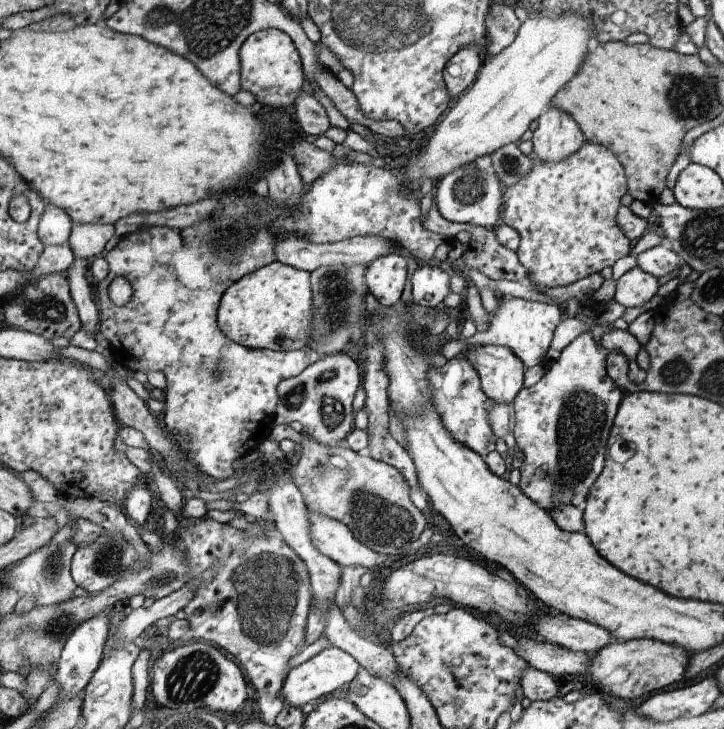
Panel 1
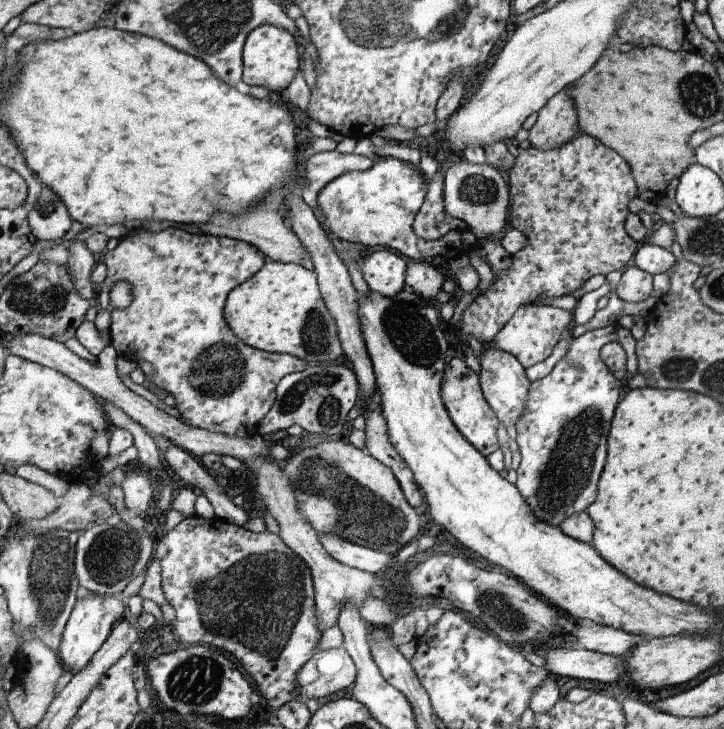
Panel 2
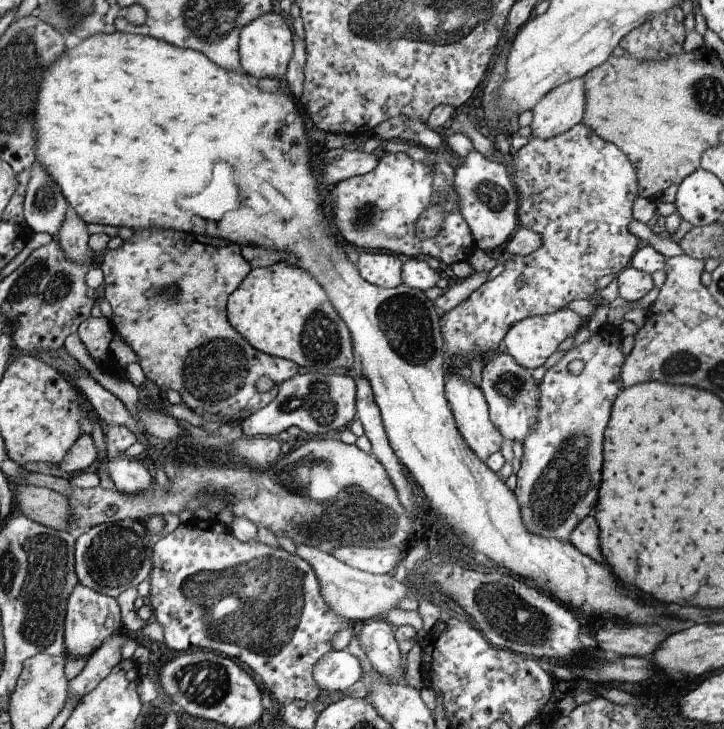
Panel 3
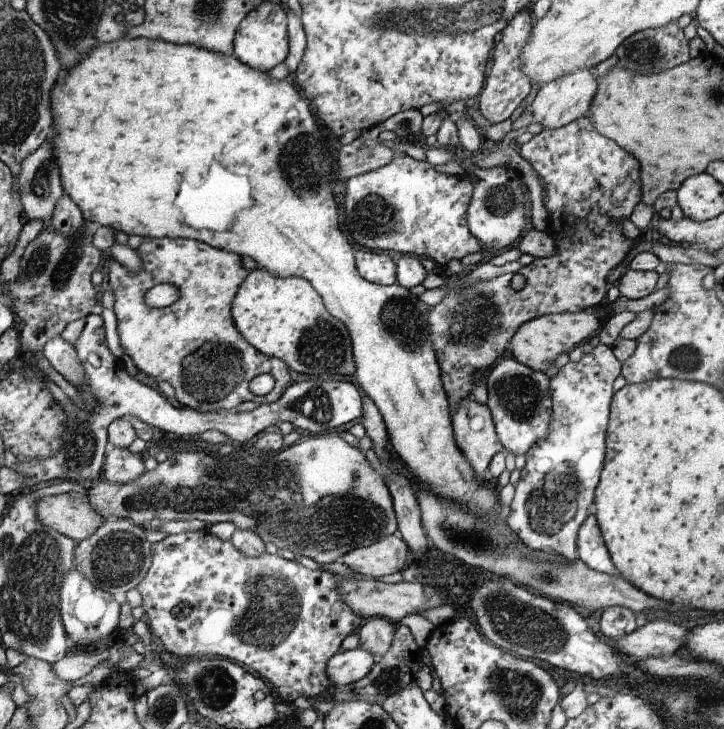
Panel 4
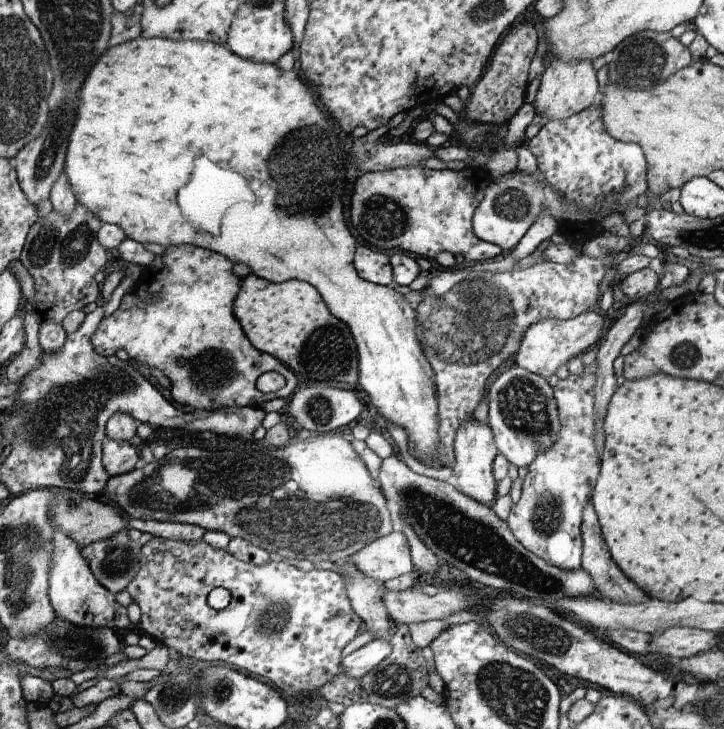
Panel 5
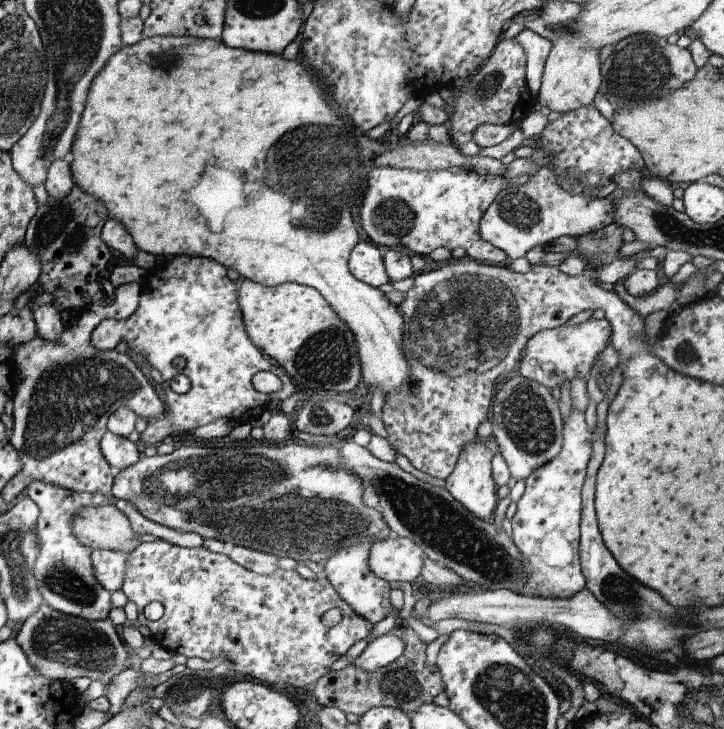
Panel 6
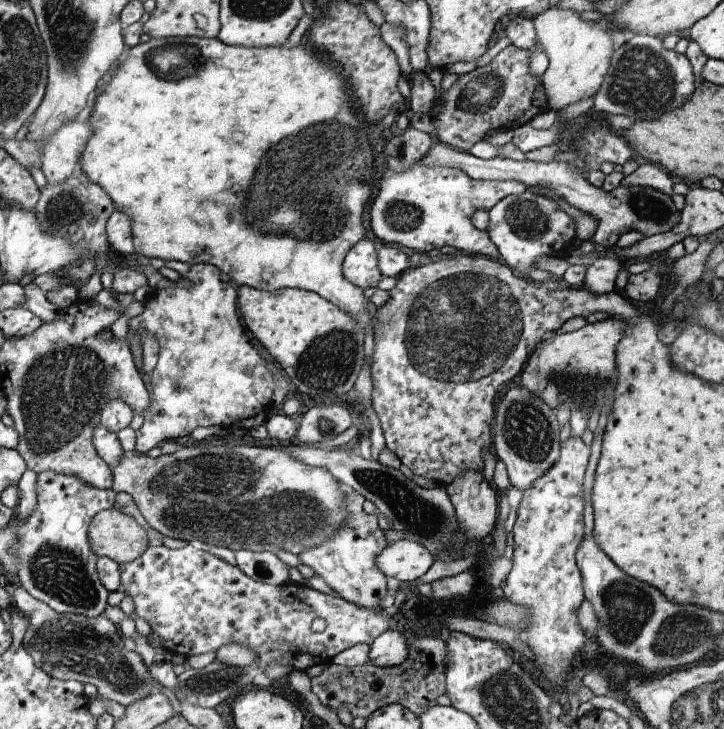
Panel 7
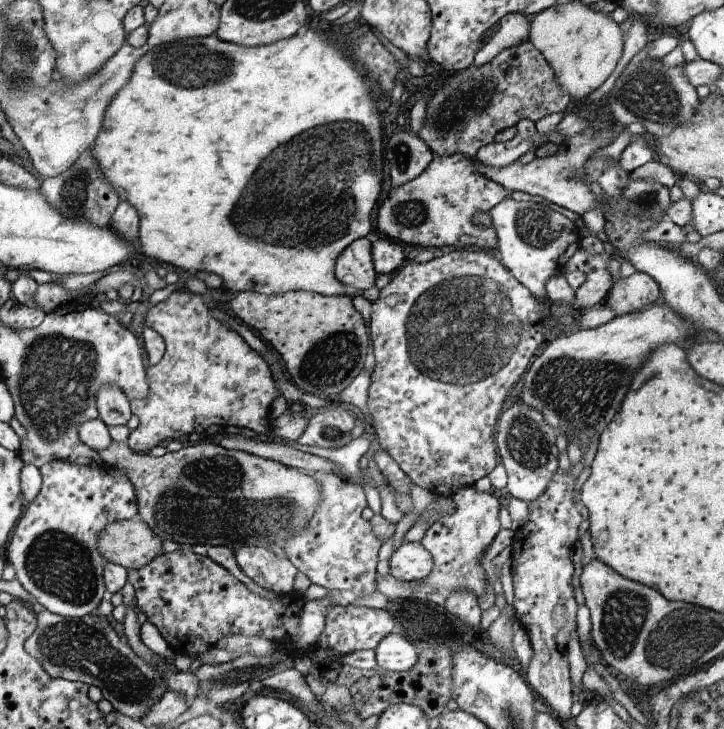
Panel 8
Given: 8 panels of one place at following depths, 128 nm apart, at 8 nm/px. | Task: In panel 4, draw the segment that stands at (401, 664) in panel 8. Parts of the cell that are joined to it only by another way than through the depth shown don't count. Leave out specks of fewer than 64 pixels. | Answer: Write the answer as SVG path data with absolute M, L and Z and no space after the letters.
M360 647L338 651L327 664L327 677L335 688L347 687L364 676L375 666L376 658Z

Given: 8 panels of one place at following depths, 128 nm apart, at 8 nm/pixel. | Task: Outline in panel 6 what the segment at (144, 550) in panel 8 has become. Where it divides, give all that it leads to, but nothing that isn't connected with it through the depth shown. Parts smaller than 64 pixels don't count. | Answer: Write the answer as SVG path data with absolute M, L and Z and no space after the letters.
M112 503L82 507L71 520L76 538L91 549L110 549L130 554L138 546L137 532Z

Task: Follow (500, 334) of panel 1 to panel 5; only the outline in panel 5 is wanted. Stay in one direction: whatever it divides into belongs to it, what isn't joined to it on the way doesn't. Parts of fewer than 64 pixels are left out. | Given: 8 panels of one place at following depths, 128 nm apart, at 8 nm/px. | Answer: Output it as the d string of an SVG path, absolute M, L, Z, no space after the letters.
M596 310L582 312L578 316L566 320L552 317L542 319L528 327L523 336L523 342L520 343L520 350L516 353L514 364L549 378L560 368L560 365L566 364L576 354L584 353L596 346L607 330L604 318Z

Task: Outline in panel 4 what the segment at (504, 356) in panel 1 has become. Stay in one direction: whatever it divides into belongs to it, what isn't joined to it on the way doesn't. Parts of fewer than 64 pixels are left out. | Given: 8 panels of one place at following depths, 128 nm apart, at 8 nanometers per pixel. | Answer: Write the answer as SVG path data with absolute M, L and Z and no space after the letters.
M508 356L487 372L484 383L487 386L487 404L494 417L495 431L504 450L515 456L520 454L526 456L539 440L549 434L552 399L548 390L548 375Z

